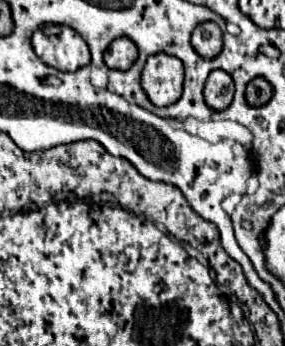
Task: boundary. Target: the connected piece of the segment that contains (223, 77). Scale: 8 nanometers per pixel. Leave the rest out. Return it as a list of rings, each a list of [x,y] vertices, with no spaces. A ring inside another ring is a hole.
[[[213,70],[205,82],[203,96],[209,108],[225,110],[233,100],[233,92],[235,92],[233,78],[223,70]]]

